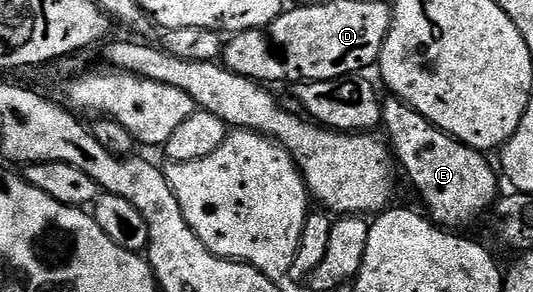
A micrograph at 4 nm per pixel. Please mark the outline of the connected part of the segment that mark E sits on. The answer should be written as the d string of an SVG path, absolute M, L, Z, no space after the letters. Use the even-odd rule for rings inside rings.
M396 98L382 103L381 124L396 163L405 167L414 190L429 207L428 215L434 224L446 230L461 230L464 224L473 223L483 212L488 213L492 209L499 196L499 172L494 165L494 169L489 165L484 151L448 136L410 104Z

